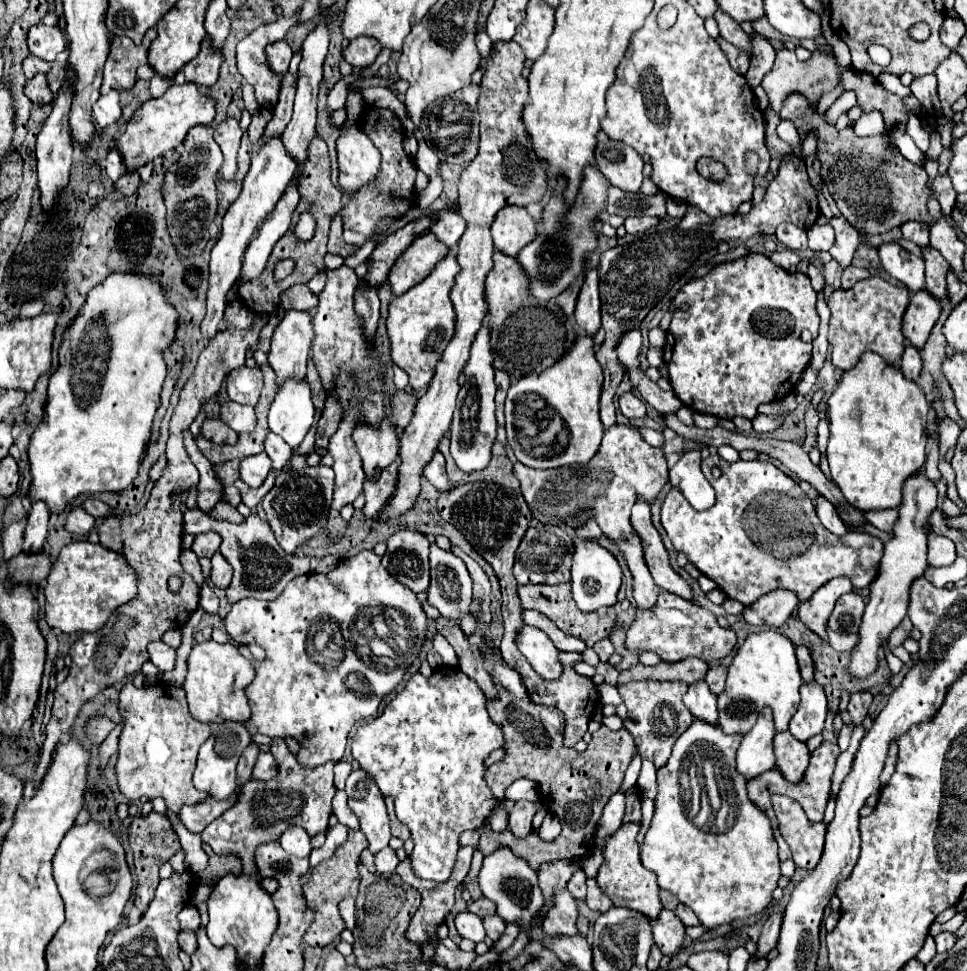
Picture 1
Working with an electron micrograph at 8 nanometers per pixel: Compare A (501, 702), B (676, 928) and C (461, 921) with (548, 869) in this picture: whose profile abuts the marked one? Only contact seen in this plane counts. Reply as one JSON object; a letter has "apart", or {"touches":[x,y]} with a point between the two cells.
{"A":{"touches":[557,859]},"B":"apart","C":"apart"}

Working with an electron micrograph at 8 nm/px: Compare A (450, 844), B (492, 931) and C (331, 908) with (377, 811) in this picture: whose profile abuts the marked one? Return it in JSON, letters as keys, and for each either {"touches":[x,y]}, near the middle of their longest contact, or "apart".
{"A":{"touches":[373,781]},"B":"apart","C":{"touches":[365,837]}}

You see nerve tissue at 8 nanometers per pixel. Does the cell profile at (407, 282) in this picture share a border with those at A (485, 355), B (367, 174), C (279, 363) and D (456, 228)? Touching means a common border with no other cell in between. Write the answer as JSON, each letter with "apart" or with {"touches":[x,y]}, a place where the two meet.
{"A":"apart","B":"apart","C":"apart","D":{"touches":[439,239]}}

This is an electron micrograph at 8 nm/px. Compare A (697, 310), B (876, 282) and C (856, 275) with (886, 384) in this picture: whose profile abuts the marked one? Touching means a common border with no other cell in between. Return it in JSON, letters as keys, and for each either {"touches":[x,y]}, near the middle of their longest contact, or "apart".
{"A":"apart","B":{"touches":[879,355]},"C":"apart"}

